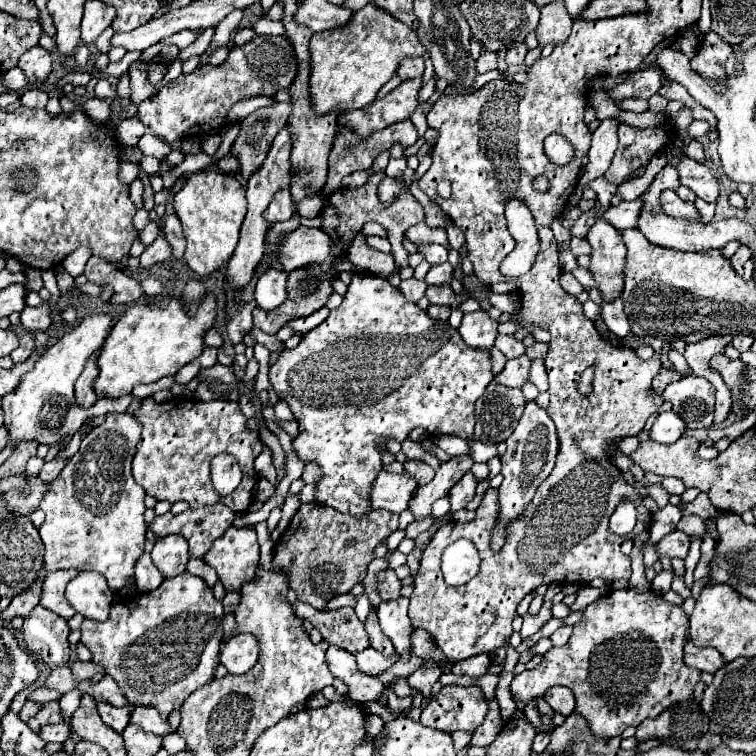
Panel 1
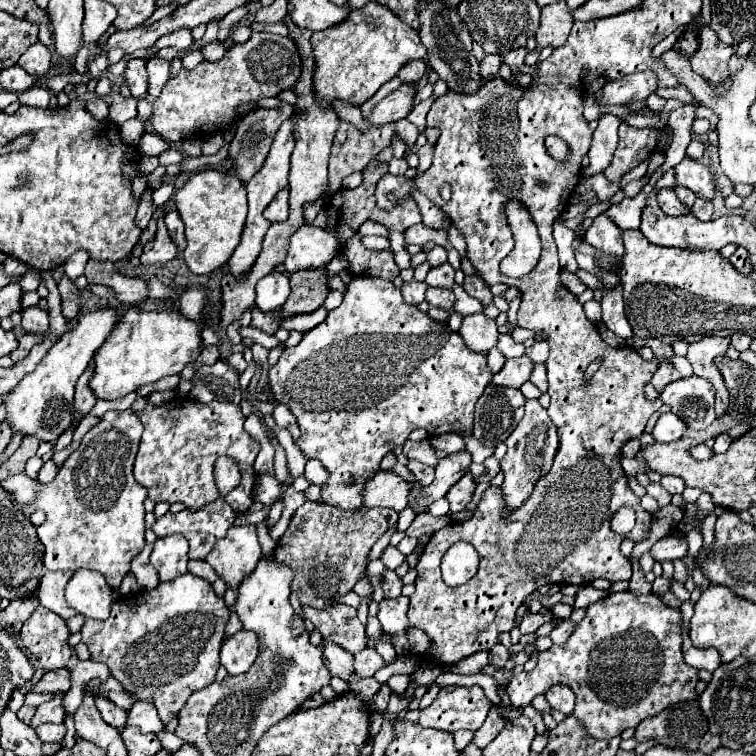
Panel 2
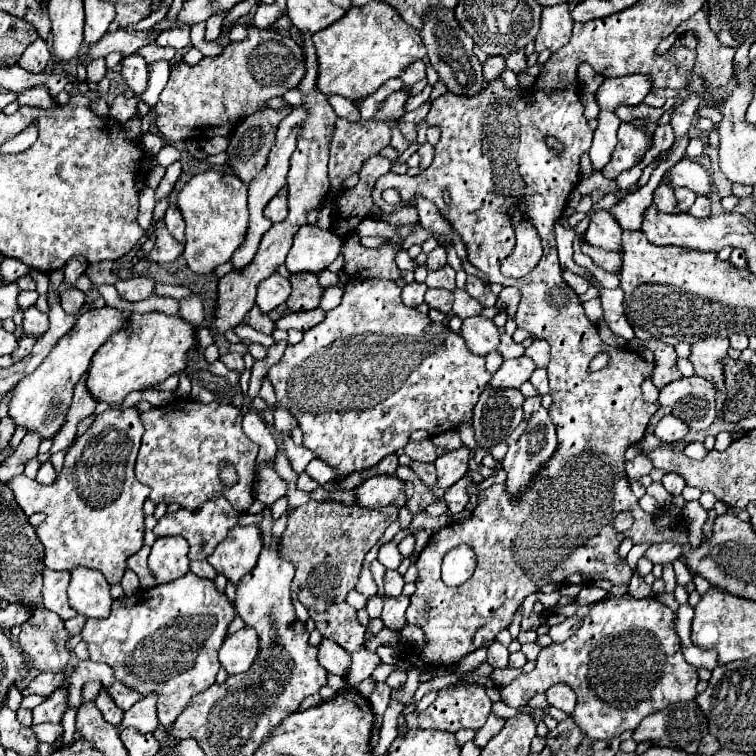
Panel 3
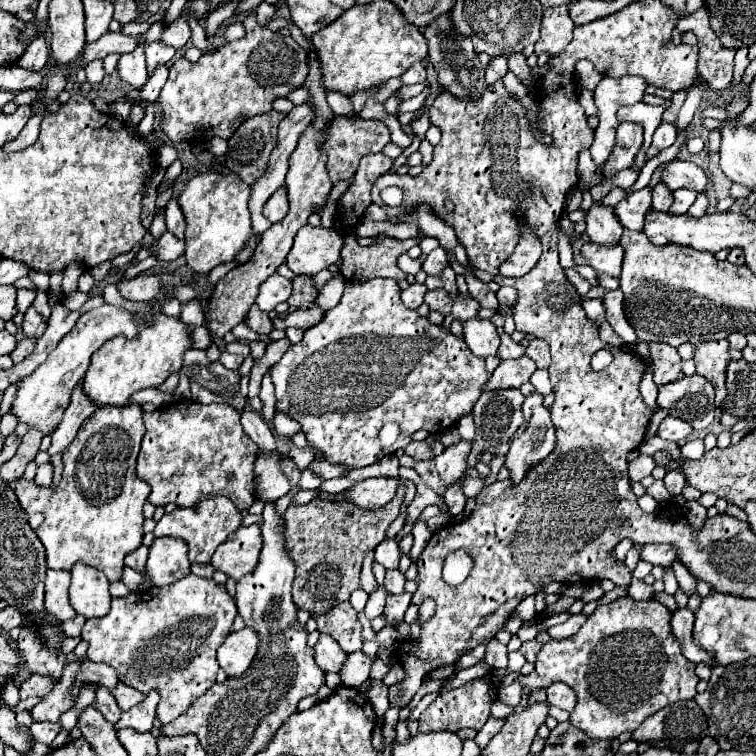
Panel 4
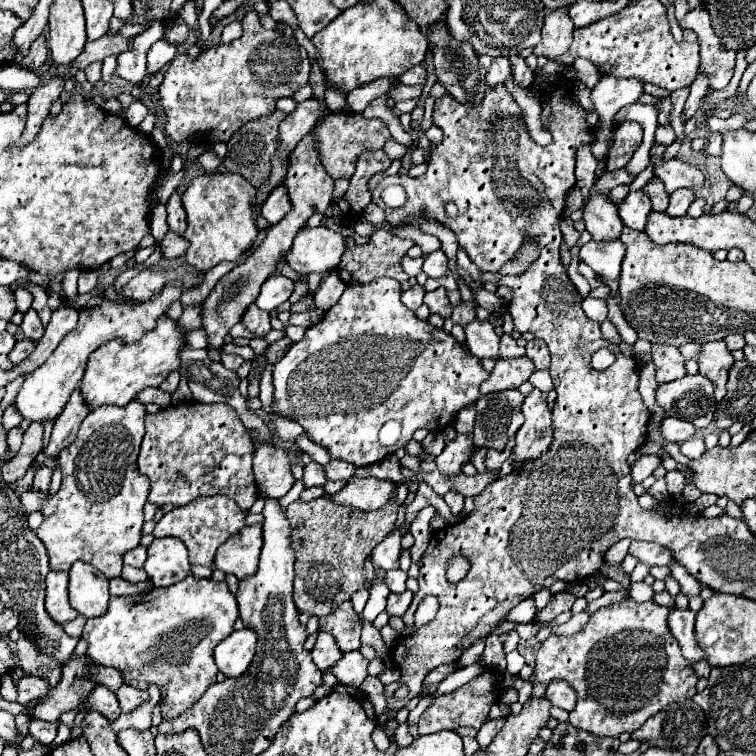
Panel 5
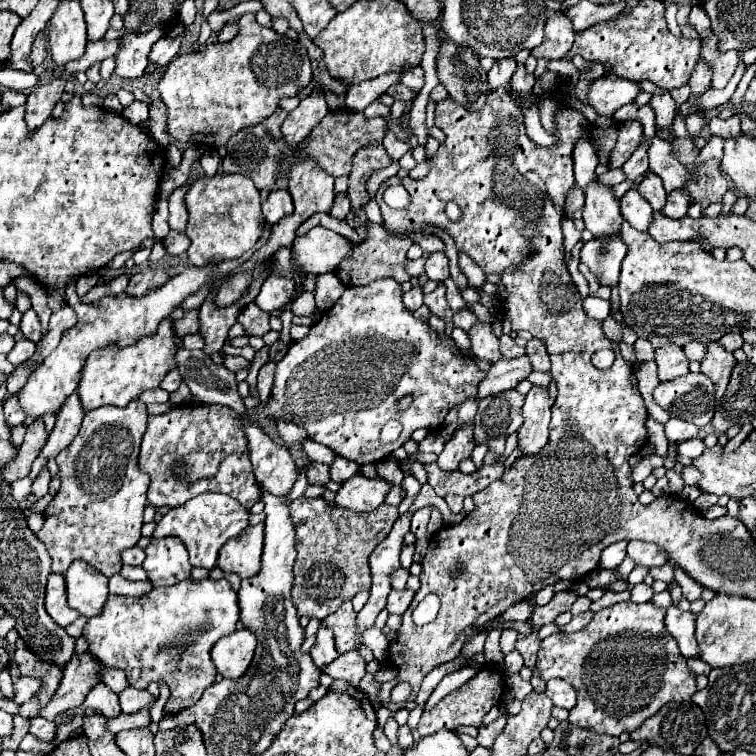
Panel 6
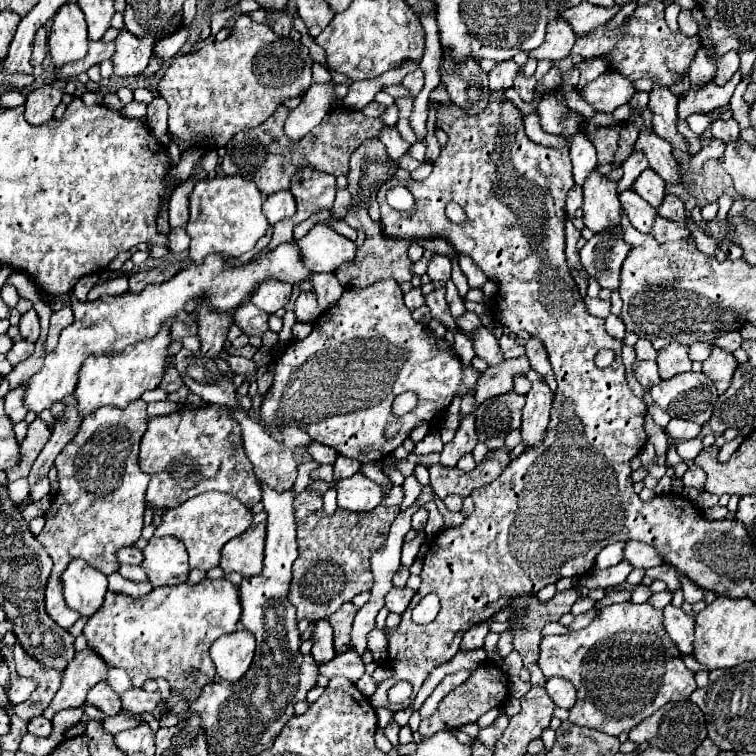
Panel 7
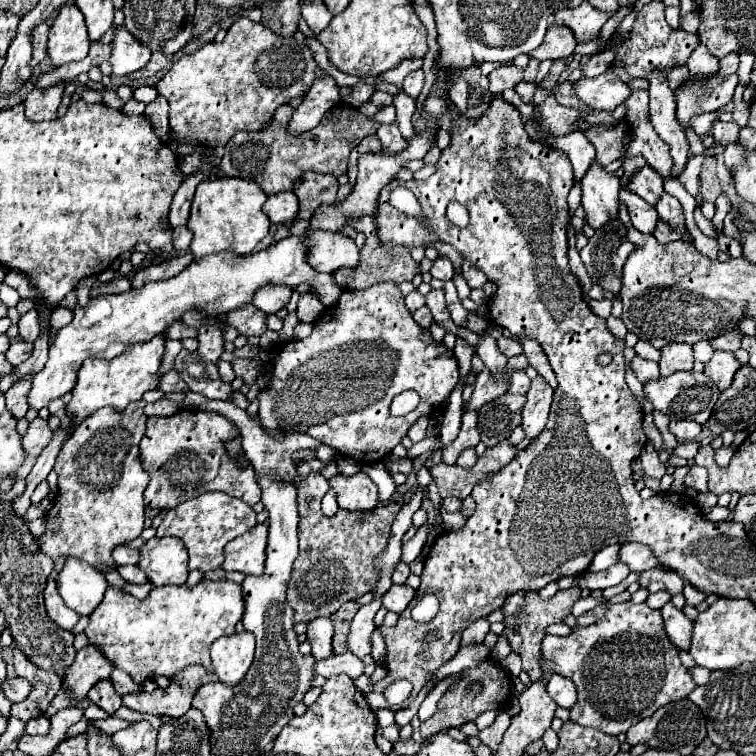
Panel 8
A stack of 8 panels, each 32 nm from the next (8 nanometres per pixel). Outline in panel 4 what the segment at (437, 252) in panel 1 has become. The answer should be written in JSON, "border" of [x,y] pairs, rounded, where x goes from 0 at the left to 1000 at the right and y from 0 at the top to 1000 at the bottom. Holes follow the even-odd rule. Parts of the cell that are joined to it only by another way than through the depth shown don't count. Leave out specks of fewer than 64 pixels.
{"border":[[[577,328],[566,336],[563,347],[558,349],[558,354],[563,357],[563,362],[582,362],[587,354],[593,352],[593,344],[590,344],[590,333],[587,328]]]}

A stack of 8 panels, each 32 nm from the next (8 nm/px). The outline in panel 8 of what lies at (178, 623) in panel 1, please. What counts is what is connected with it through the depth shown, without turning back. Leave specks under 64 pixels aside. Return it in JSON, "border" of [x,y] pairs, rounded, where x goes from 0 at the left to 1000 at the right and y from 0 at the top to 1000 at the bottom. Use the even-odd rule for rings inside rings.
{"border":[[[267,767],[257,778],[246,772],[212,775],[190,794],[164,788],[164,783],[143,778],[135,799],[122,810],[111,839],[153,884],[167,886],[172,897],[188,907],[193,897],[220,894],[228,899],[238,886],[257,878],[283,889],[275,865],[278,854],[291,841],[310,839],[320,812],[320,778],[304,767]]]}

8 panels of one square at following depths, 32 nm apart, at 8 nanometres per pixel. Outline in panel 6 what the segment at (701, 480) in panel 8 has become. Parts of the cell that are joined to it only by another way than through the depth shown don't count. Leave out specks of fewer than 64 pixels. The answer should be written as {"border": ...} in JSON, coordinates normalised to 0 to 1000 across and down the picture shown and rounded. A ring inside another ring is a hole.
{"border":[[[917,615],[907,616],[903,620],[902,631],[906,638],[906,642],[922,643],[923,635],[926,635],[927,630],[927,624],[925,624],[925,622]]]}

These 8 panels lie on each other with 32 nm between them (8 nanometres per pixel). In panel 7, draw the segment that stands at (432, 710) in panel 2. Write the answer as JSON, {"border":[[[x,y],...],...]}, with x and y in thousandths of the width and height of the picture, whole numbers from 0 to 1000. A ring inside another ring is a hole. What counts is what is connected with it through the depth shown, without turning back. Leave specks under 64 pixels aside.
{"border":[[[638,878],[627,886],[627,892],[606,910],[601,910],[593,921],[587,921],[577,937],[577,942],[563,950],[563,958],[556,958],[553,964],[558,975],[569,975],[579,966],[601,966],[614,958],[630,958],[638,944],[643,944],[653,934],[664,934],[672,921],[672,899],[656,878]]]}

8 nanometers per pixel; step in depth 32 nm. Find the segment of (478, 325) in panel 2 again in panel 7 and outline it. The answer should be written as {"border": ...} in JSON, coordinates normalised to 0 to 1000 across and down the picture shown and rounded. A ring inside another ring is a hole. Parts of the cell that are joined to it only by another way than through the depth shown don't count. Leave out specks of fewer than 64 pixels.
{"border":[[[632,431],[630,437],[624,437],[624,452],[627,452],[627,466],[632,474],[643,476],[646,484],[651,481],[661,481],[667,476],[661,460],[659,460],[659,447],[648,439],[648,434],[643,431]]]}

